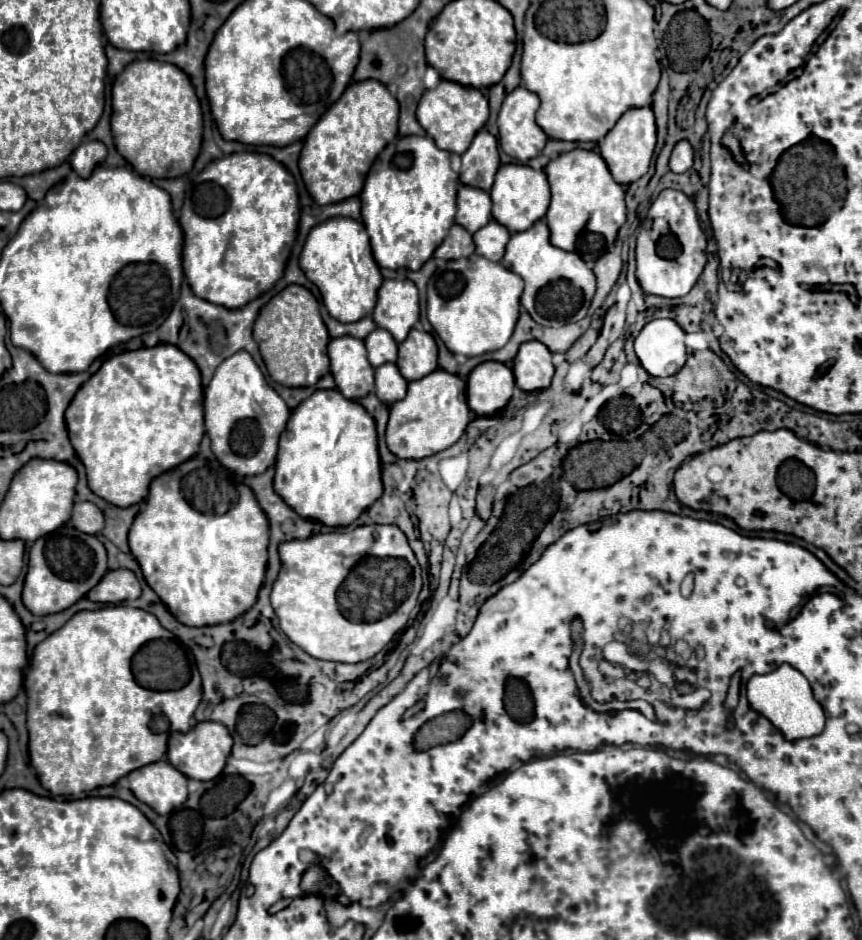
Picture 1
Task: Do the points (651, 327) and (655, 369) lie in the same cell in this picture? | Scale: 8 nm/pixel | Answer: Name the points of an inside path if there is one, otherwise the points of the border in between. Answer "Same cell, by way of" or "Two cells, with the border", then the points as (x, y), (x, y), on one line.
Same cell, by way of (652, 348)

